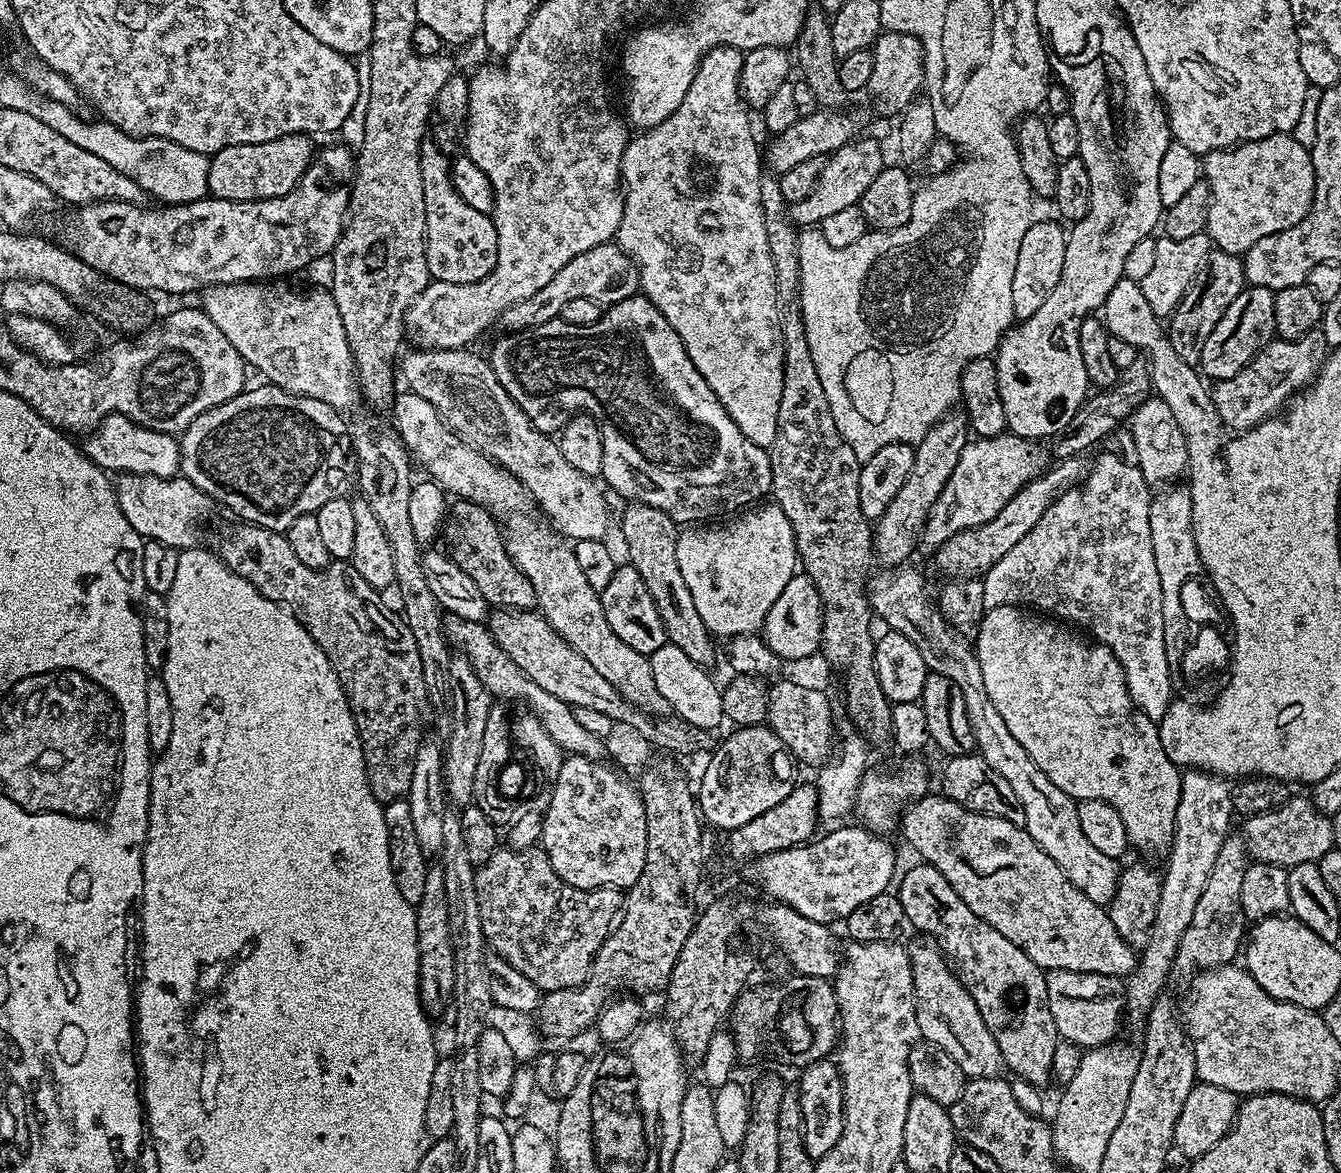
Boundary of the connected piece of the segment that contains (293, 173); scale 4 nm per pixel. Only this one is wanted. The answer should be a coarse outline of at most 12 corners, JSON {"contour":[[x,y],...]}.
{"contour":[[313,137],[226,146],[209,159],[218,200],[265,200],[312,164]]}

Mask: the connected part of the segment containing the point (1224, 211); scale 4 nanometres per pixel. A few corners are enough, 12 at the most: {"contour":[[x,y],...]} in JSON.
{"contour":[[1287,132],[1208,153],[1208,237],[1238,257],[1316,185]]}

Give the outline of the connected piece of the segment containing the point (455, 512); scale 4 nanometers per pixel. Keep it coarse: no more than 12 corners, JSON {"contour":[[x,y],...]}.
{"contour":[[472,500],[447,509],[452,561],[500,610],[537,607],[493,513]]}

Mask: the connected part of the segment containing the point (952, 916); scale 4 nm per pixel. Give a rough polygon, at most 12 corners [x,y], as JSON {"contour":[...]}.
{"contour":[[934,866],[899,877],[905,921],[940,949],[1004,1068],[1051,1081],[1045,969]]}

